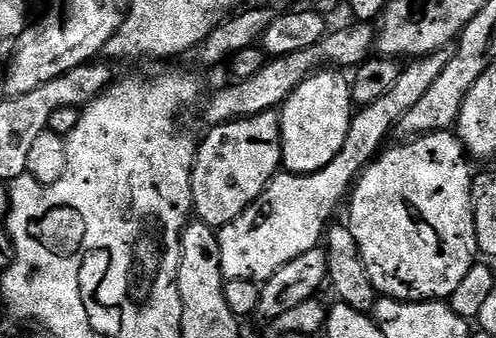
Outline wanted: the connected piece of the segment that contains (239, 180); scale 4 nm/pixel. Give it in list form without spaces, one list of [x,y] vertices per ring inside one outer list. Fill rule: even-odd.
[[[275,111],[258,113],[252,117],[226,121],[224,125],[216,125],[206,130],[207,138],[204,141],[202,138],[197,145],[195,166],[191,176],[191,203],[194,216],[198,220],[218,231],[224,225],[232,225],[263,194],[271,178],[281,169],[280,162],[277,160],[277,154],[281,149],[279,119],[280,114]]]

